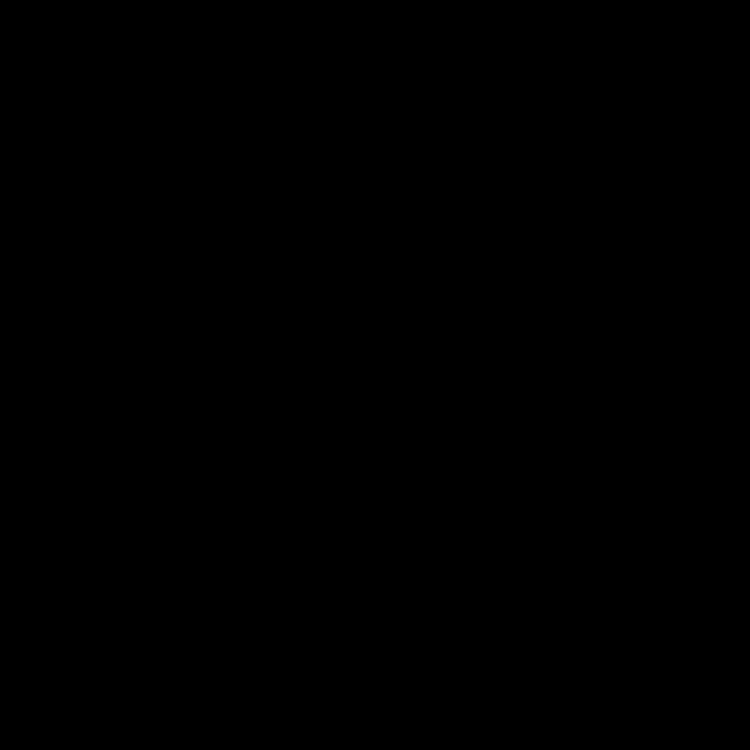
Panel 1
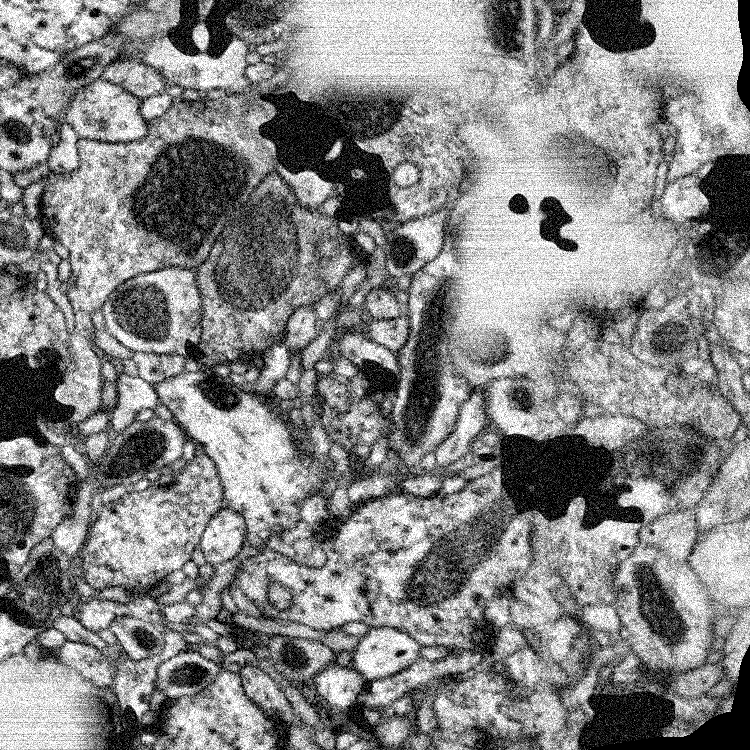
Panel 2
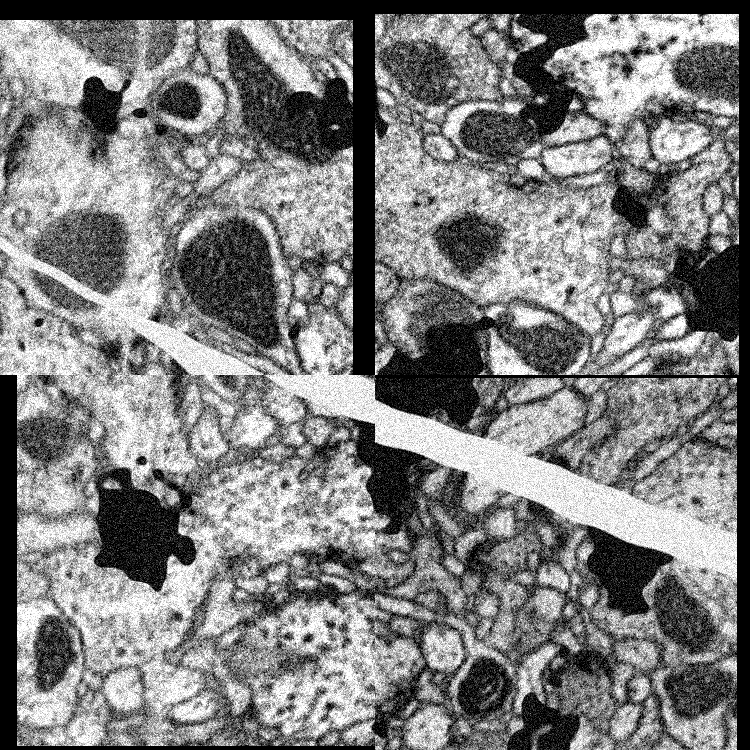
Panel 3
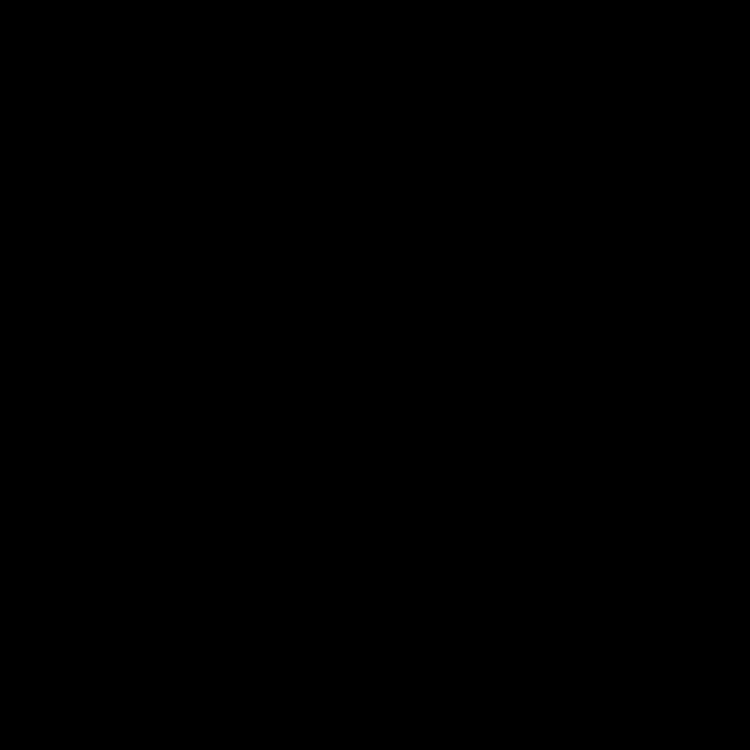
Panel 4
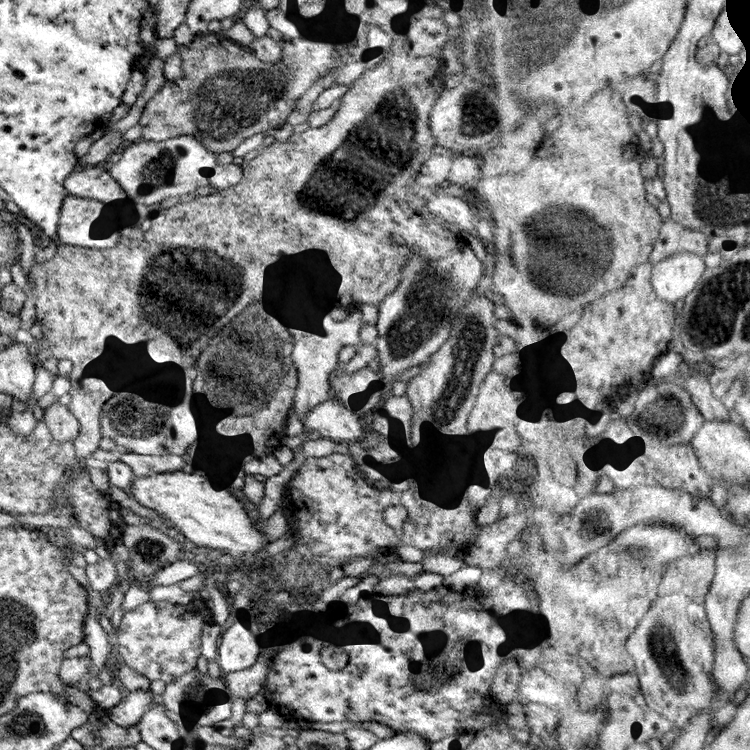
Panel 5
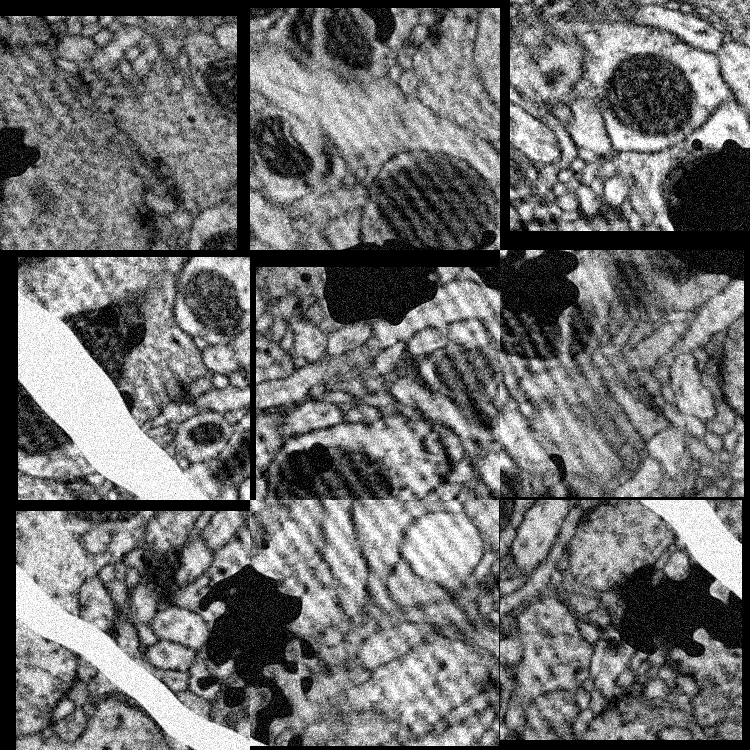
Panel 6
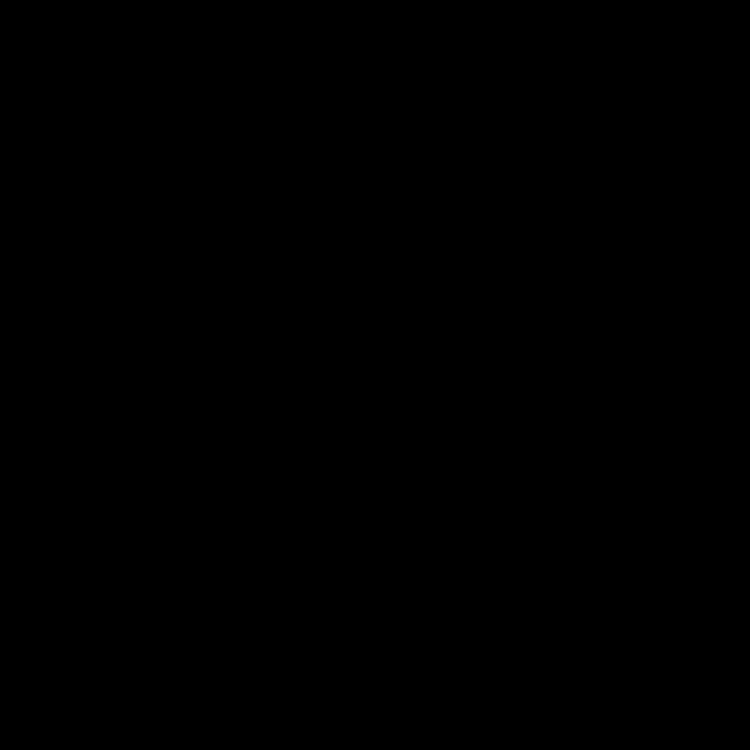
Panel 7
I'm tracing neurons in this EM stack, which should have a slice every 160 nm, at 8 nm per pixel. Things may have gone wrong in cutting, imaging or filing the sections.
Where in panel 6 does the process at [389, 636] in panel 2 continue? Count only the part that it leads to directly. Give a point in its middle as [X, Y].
[174, 625]

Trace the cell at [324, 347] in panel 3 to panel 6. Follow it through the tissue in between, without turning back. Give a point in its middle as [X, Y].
[472, 334]

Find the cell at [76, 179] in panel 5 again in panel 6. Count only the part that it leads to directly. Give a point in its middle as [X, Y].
[741, 70]

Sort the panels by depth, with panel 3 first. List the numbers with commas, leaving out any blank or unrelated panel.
3, 5, 2, 6

